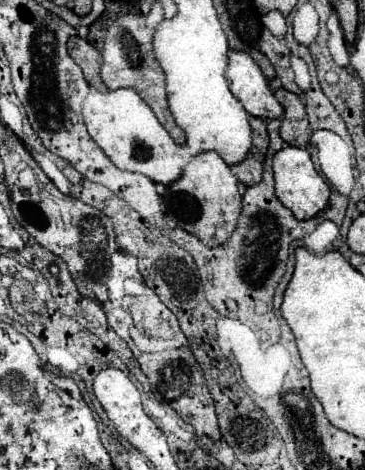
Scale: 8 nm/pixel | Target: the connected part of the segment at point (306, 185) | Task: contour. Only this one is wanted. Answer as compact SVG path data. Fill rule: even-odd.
M285 146L273 156L273 172L275 172L275 194L279 196L281 204L291 208L291 212L299 220L313 218L317 212L325 210L329 206L329 184L323 180L323 176L317 174L309 152L305 148L297 146Z

